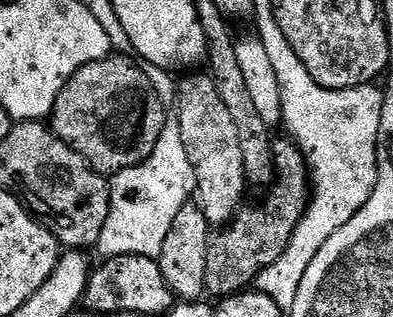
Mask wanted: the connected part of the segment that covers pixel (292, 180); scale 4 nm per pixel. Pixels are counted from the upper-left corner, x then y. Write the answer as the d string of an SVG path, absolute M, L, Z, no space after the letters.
M289 137L274 139L274 181L268 194L270 196L263 201L262 207L243 206L229 224L211 238L204 281L206 291L214 294L215 300L221 301L247 290L257 280L258 275L268 269L268 265L274 264L280 258L280 253L288 249L288 241L292 241L292 233L296 233L296 225L300 225L302 214L306 212L306 205L312 198L312 184L306 169L306 158Z

